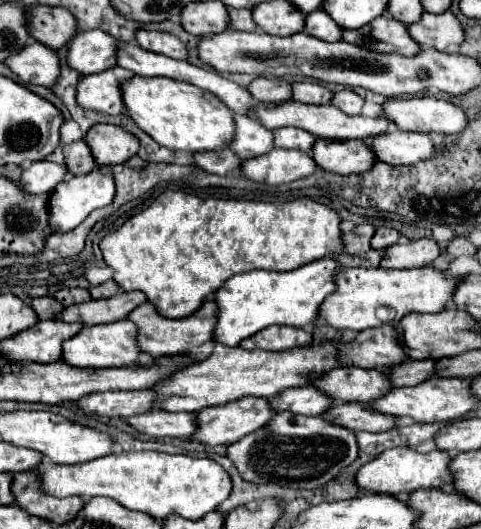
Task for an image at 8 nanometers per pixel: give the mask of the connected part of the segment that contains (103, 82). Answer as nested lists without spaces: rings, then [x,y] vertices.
[[[112,67],[102,73],[82,77],[76,87],[78,105],[88,111],[120,115],[124,111],[120,101],[120,83],[128,77],[132,77],[132,73],[122,67]]]

